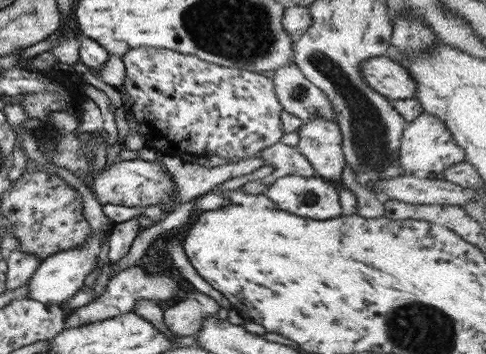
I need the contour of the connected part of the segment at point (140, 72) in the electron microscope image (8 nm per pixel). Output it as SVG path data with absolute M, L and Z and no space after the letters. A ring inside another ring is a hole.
M150 47L131 48L120 57L125 77L117 90L126 113L137 123L145 147L163 155L221 157L225 161L251 158L273 145L284 134L279 121L281 105L275 98L268 74L221 67L205 62L195 55L183 55L168 49Z

